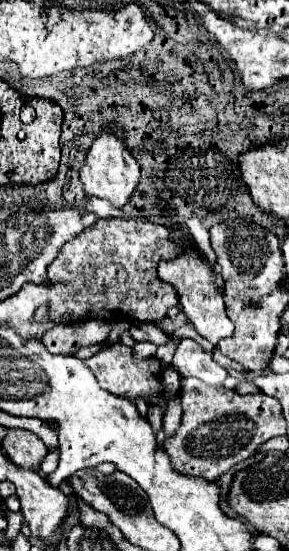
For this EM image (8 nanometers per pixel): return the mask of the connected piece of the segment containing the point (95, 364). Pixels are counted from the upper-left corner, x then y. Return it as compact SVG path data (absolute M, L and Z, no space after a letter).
M121 342L111 346L111 348L105 348L105 350L97 352L95 356L91 356L87 360L83 360L83 364L95 374L97 382L101 384L101 388L109 390L115 396L125 396L131 402L141 398L141 400L147 402L147 406L157 406L161 410L167 410L167 404L177 398L177 392L169 392L169 390L179 390L179 388L173 388L173 386L167 386L167 390L163 388L163 384L165 384L163 374L171 366L161 362L161 360L157 360L155 356L135 360L133 350L129 346L125 346L125 344L121 344Z

